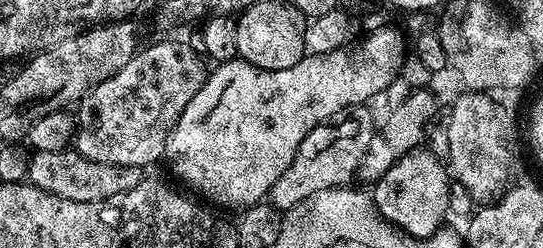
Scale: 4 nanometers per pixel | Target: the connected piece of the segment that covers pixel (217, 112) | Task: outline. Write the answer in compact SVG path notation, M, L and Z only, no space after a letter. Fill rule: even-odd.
M399 30L375 32L369 35L360 46L354 46L348 44L343 49L334 50L328 54L307 54L297 64L293 64L293 68L281 68L280 70L259 70L256 66L250 66L250 64L242 60L220 61L216 65L219 67L215 71L212 69L208 73L207 78L203 82L203 87L197 92L197 96L193 96L193 100L189 100L189 104L185 104L185 112L181 112L177 124L169 132L165 158L166 161L171 161L172 172L184 182L182 185L188 191L196 190L196 192L191 192L198 195L200 199L206 200L208 203L216 202L219 206L228 206L229 209L235 210L234 212L239 212L248 206L262 203L270 195L271 186L277 184L281 172L285 172L285 168L289 168L289 164L293 164L293 156L297 152L301 140L305 140L305 136L309 136L309 132L313 132L313 128L338 119L340 115L347 112L342 112L342 110L347 110L350 106L359 106L362 102L367 102L370 98L377 97L394 78L397 78L397 75L403 69L405 51L403 51L403 34Z

